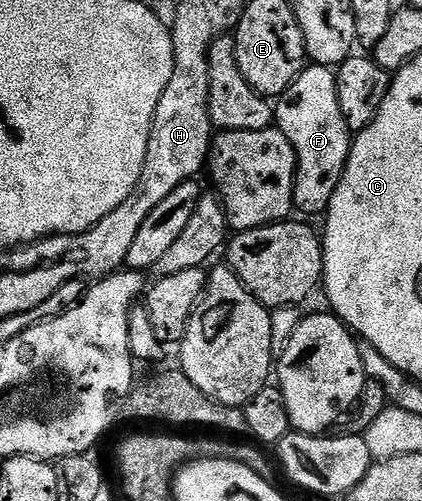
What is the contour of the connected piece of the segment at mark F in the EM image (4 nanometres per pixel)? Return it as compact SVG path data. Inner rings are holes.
M307 65L300 76L276 102L276 128L288 136L288 144L296 152L298 167L294 173L294 210L302 214L325 215L330 208L330 201L344 176L344 168L348 164L352 132L344 120L344 112L340 112L340 96L338 95L338 76L331 67Z

